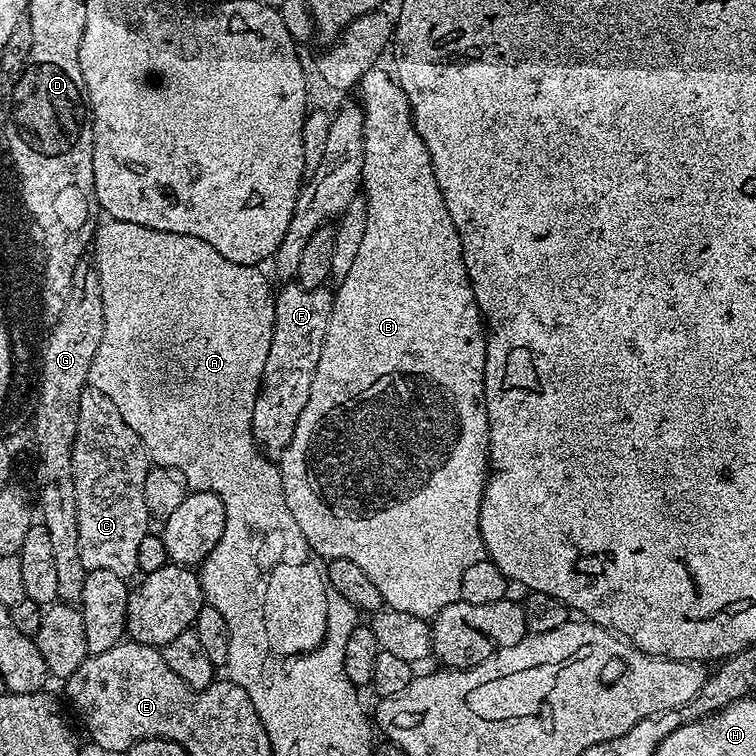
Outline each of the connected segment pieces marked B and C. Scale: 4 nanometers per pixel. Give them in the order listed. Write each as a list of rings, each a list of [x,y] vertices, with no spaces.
[[[380,66],[362,74],[359,92],[358,100],[364,113],[362,195],[368,201],[364,244],[358,246],[358,256],[350,266],[350,274],[339,281],[337,288],[340,289],[335,289],[330,322],[326,326],[326,338],[318,358],[318,370],[314,370],[314,386],[310,386],[310,399],[298,418],[290,446],[278,458],[278,467],[286,506],[290,506],[290,515],[294,517],[294,522],[298,522],[302,538],[306,538],[317,557],[324,556],[325,561],[346,558],[346,562],[356,563],[370,577],[370,582],[378,586],[385,605],[391,611],[431,618],[446,605],[455,604],[460,599],[462,574],[466,566],[474,566],[484,552],[480,537],[480,503],[484,481],[488,479],[488,415],[484,409],[486,324],[474,298],[460,235],[458,230],[454,230],[454,222],[450,222],[450,210],[446,210],[442,190],[438,190],[430,154],[412,124],[406,94],[396,83],[393,73],[383,72]]]
[[[85,386],[78,398],[78,418],[72,447],[72,478],[78,520],[78,554],[89,572],[114,570],[125,578],[137,575],[138,542],[150,530],[142,489],[150,467],[142,438],[126,426],[118,406],[102,390]]]

